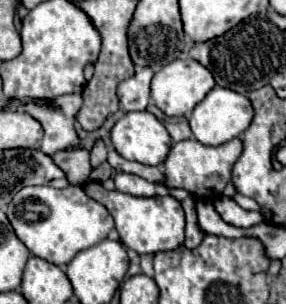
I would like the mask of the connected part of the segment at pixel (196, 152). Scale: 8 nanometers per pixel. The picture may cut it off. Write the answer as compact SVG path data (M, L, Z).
M184 139L172 145L166 161L164 161L164 175L166 175L166 185L168 187L182 187L186 191L190 191L196 199L208 199L214 201L216 197L222 195L226 183L230 181L230 173L232 167L236 163L236 159L242 153L242 141L230 139L218 147L210 147L210 145L202 145L200 141L192 139Z

